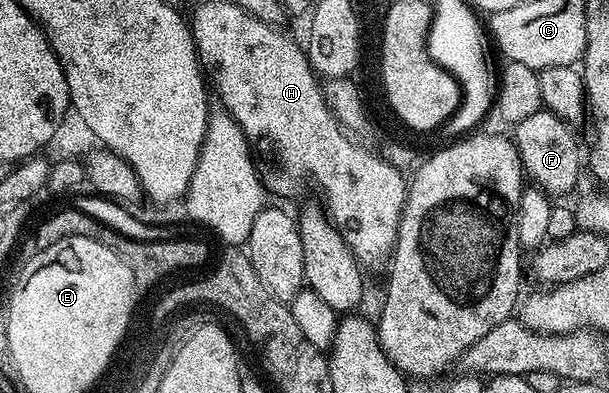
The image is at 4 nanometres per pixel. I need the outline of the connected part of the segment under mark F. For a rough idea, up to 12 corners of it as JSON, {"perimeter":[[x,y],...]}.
{"perimeter":[[548,110],[512,129],[526,177],[550,198],[583,176],[576,131]]}

